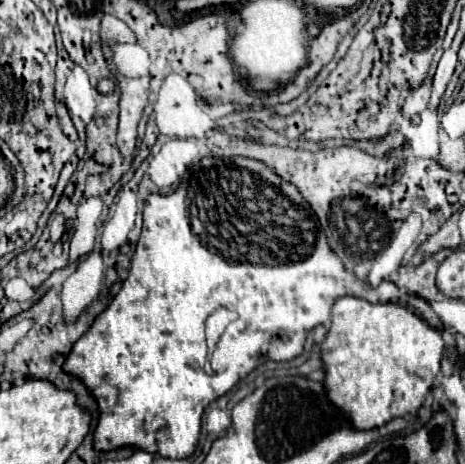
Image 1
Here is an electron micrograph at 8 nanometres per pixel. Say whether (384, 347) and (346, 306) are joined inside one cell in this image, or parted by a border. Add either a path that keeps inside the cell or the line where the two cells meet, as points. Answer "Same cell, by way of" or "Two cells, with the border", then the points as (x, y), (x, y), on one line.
Same cell, by way of (366, 335)

